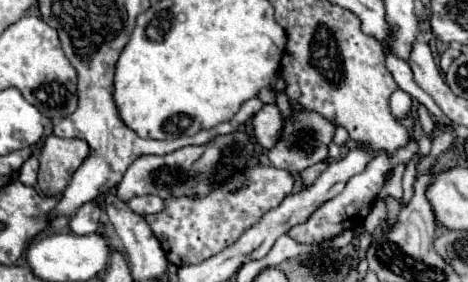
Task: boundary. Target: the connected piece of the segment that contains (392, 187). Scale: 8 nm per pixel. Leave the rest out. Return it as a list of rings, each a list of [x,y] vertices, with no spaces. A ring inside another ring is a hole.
[[[399,164],[397,165],[393,171],[392,176],[389,180],[387,180],[380,193],[378,194],[377,199],[382,199],[387,196],[392,196],[396,199],[401,199],[403,196],[403,188],[402,188],[402,178],[403,174],[406,170],[406,165]]]

